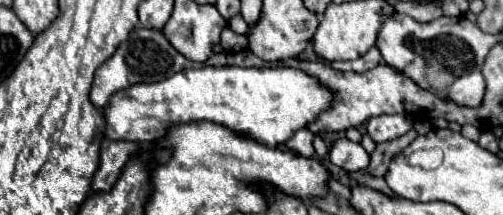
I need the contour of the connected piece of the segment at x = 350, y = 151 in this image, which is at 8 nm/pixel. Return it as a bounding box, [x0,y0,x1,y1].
[329,137,369,171]

